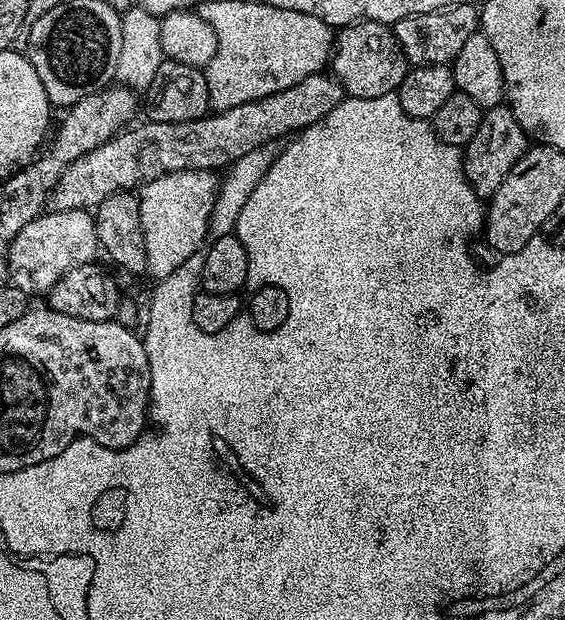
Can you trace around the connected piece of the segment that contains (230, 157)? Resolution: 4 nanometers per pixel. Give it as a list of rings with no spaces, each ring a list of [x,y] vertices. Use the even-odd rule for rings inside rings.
[[[319,72],[300,80],[300,84],[292,84],[292,88],[284,88],[284,92],[214,112],[191,122],[168,124],[139,121],[115,134],[110,141],[97,146],[80,160],[68,164],[54,185],[49,205],[54,210],[89,211],[108,200],[108,196],[119,194],[121,190],[137,191],[165,174],[181,170],[221,171],[221,166],[229,168],[236,160],[240,160],[240,156],[248,156],[248,152],[269,147],[274,144],[270,142],[277,138],[289,139],[306,127],[315,126],[345,97],[346,89],[338,83],[337,78]]]

